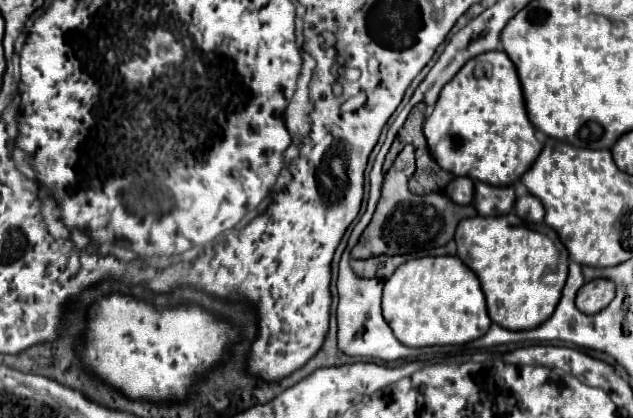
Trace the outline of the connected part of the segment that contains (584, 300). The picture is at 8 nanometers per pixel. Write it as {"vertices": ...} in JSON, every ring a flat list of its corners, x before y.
{"vertices":[[594,279,580,287,576,295,576,307,588,315,602,311,614,299,614,283,610,279]]}

